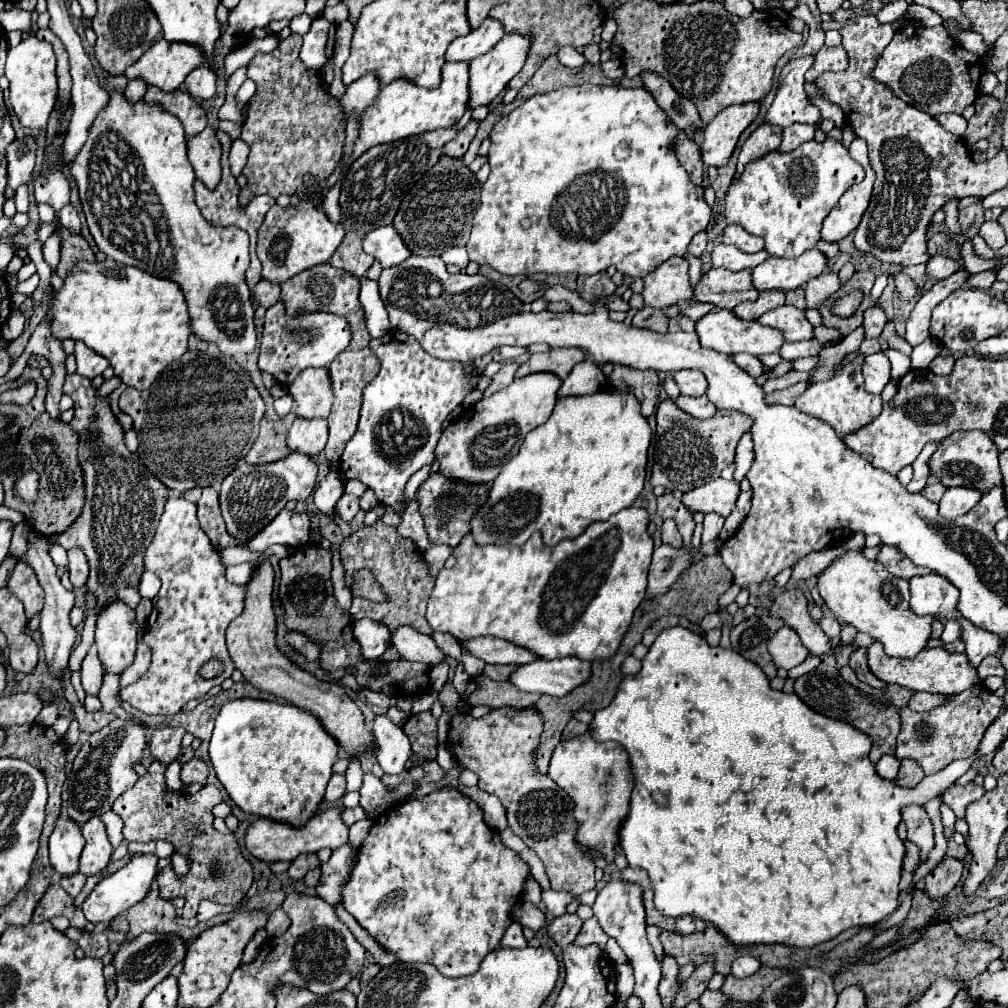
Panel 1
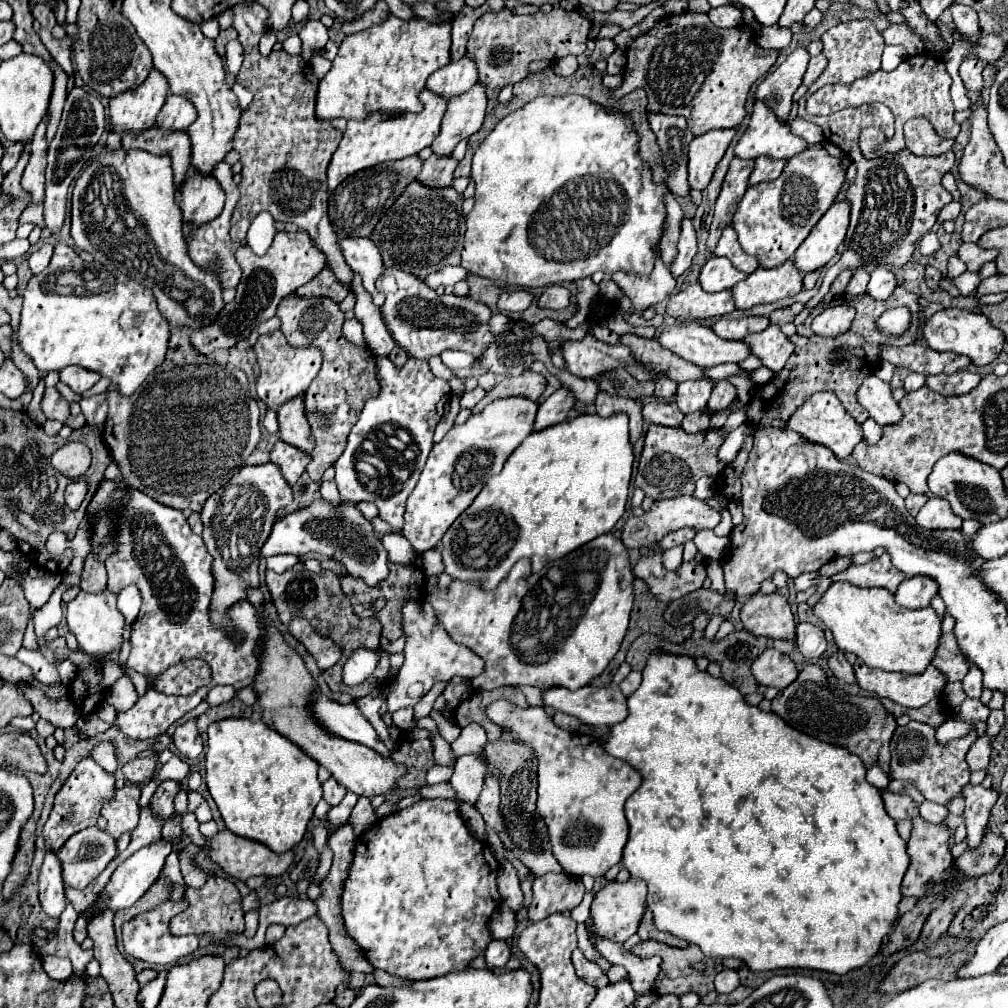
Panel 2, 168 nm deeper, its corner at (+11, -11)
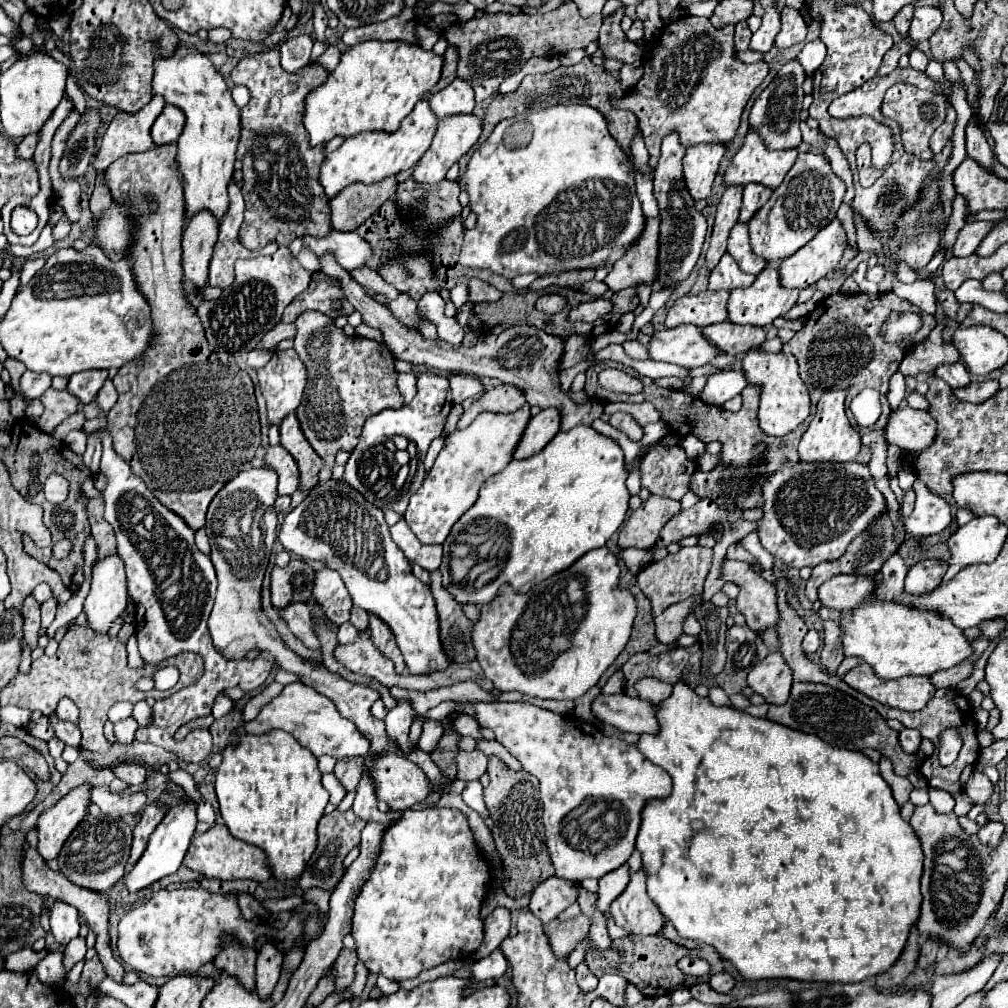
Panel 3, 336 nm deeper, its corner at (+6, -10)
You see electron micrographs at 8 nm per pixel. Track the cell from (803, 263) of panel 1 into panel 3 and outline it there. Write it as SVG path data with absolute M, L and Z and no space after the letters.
M767 266L749 288L737 288L731 290L729 300L727 300L727 320L733 324L751 324L751 326L759 326L765 328L769 326L775 318L787 314L791 310L791 306L795 304L799 296L799 290L785 290L779 282L777 282L777 270Z

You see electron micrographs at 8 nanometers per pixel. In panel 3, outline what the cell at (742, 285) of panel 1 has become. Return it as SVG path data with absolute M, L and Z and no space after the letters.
M705 290L697 296L683 296L675 300L675 304L671 306L665 326L675 328L679 324L693 324L697 328L703 328L709 324L725 322L727 320L727 314L725 314L727 298L729 298L727 290L719 290L719 292Z

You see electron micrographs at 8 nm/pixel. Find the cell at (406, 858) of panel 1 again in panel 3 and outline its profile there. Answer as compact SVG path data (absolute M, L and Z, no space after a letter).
M405 810L403 816L387 828L373 874L355 900L351 934L357 942L359 960L369 972L401 982L447 960L471 956L483 938L483 920L479 918L479 910L489 878L489 866L479 858L469 824L459 810Z

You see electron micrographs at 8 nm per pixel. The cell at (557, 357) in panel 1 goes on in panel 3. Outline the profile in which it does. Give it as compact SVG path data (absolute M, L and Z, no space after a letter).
M497 386L485 392L477 402L473 402L457 422L457 430L469 426L481 412L495 412L495 414L511 414L525 404L525 396L521 390L513 390L513 386Z

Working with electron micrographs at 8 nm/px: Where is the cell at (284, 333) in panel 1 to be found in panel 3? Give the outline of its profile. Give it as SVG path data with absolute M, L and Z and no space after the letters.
M293 348L279 350L263 368L257 370L257 378L267 402L267 420L269 424L279 426L301 402L305 390L305 366L301 366Z

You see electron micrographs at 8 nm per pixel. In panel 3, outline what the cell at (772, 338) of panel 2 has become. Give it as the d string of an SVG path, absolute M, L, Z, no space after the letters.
M757 348L745 352L741 370L749 386L759 388L759 426L769 436L785 436L809 416L809 394L799 378L797 360L785 354L763 354Z

